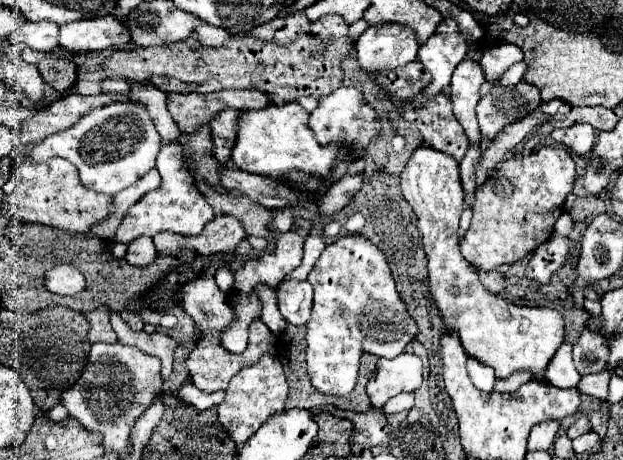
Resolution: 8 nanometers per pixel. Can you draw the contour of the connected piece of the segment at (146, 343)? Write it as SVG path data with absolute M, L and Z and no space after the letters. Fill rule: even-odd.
M112 312L112 326L122 344L134 346L148 355L158 356L162 360L162 378L164 380L168 378L170 372L166 372L166 368L172 368L172 354L178 348L178 342L174 338L160 332L154 332L154 334L148 334L144 330L134 332L122 322L118 312Z

